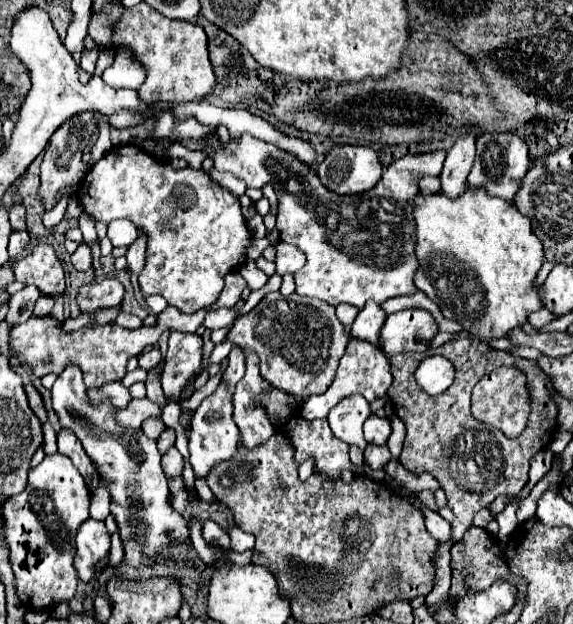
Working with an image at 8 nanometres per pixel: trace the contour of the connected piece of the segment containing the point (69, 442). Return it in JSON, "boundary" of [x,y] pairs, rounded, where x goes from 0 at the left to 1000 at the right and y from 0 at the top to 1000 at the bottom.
{"boundary":[[[106,688],[103,697],[99,697],[99,713],[103,713],[103,723],[110,723],[110,729],[117,729],[134,745],[134,752],[141,755],[141,761],[152,771],[152,780],[162,787],[169,780],[169,771],[173,771],[169,755],[166,755],[162,742],[155,739],[152,726],[145,723],[145,716],[138,710],[138,700],[127,691]]]}

